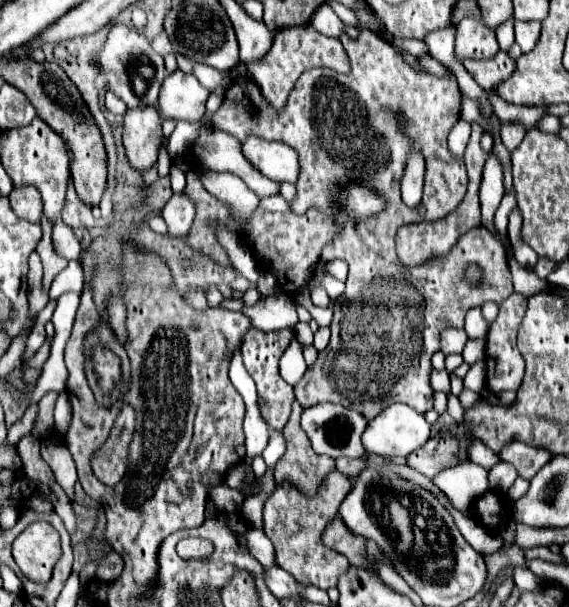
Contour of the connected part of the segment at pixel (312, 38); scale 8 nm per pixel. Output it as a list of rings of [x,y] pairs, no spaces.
[[[304,25],[304,27],[282,29],[278,33],[278,39],[274,39],[274,47],[270,49],[270,55],[266,55],[266,59],[262,59],[262,63],[250,63],[248,70],[245,64],[240,63],[231,70],[231,79],[235,80],[240,76],[247,77],[248,71],[250,71],[250,77],[258,83],[258,87],[262,87],[262,95],[266,97],[266,101],[276,111],[282,111],[282,107],[286,105],[288,93],[292,91],[292,87],[294,87],[296,79],[302,75],[302,71],[316,69],[316,67],[328,67],[338,73],[346,73],[346,51],[344,51],[340,39],[318,37],[316,29],[312,29],[310,25]]]

